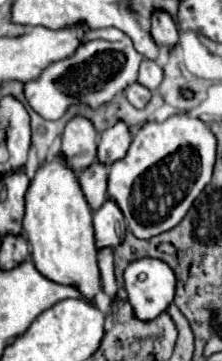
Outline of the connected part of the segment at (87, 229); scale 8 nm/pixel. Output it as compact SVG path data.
M63 155L39 165L35 177L29 181L25 193L23 233L31 243L31 259L39 273L47 279L77 287L83 297L93 299L99 291L97 245L93 233L93 209L89 207L75 171L67 165Z

